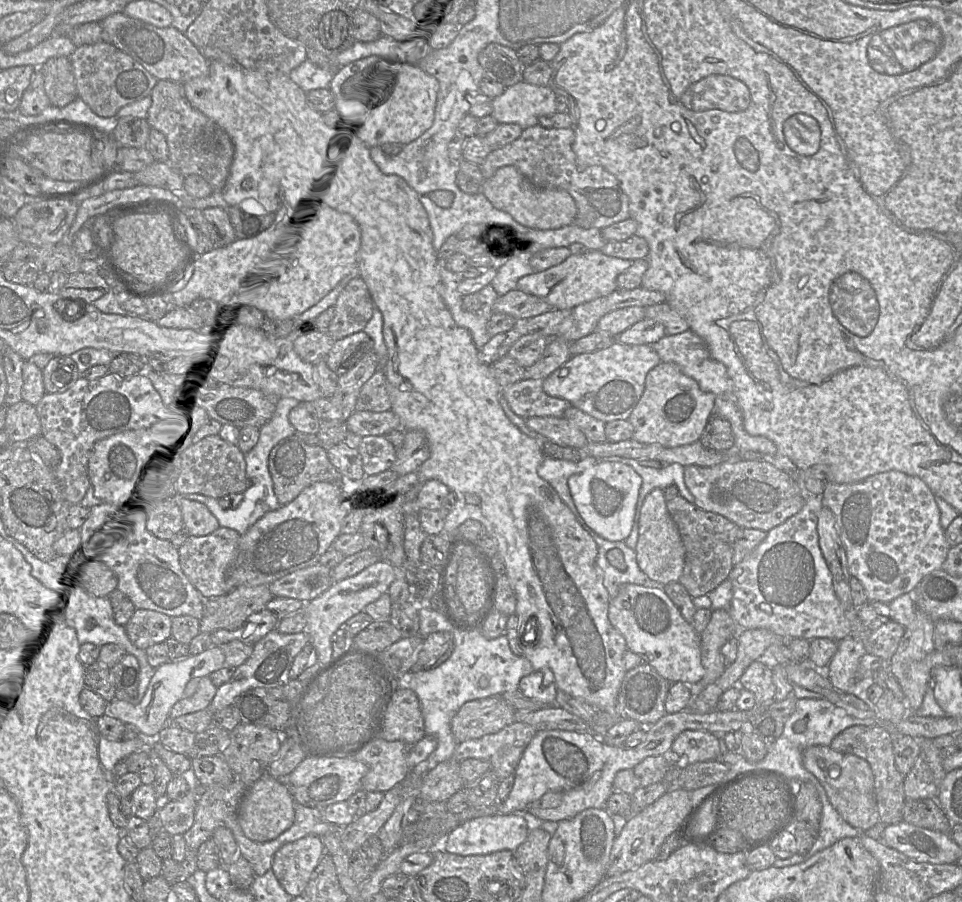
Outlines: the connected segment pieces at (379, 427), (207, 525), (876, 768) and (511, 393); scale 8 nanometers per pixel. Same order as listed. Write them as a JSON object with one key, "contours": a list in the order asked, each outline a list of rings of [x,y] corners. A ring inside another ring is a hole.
{"contours":[[[[393,411],[355,412],[346,420],[346,425],[353,437],[384,436],[386,433],[403,429],[400,418]]],[[[176,494],[176,503],[182,512],[183,528],[189,536],[206,536],[220,527],[218,520],[204,504],[180,494]]],[[[852,726],[838,734],[831,742],[835,751],[851,754],[866,760],[874,775],[874,796],[880,817],[885,825],[902,821],[905,802],[904,777],[894,762],[891,734],[880,726]]],[[[522,379],[501,390],[511,410],[523,419],[531,417],[563,417],[571,404],[549,396],[543,390],[543,380]]]]}

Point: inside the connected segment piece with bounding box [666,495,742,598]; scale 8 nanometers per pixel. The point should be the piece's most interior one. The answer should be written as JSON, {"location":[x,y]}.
{"location":[708,537]}

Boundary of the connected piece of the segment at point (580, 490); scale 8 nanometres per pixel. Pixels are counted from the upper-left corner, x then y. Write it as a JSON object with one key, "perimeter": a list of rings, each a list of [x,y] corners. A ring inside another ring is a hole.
{"perimeter":[[[598,460],[590,468],[568,479],[570,494],[579,514],[595,533],[609,541],[625,541],[630,535],[641,484],[641,476],[632,467],[607,460]]]}

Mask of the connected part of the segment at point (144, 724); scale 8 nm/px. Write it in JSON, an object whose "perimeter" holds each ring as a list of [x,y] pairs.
{"perimeter":[[[212,646],[197,655],[190,655],[179,661],[168,661],[155,668],[155,672],[143,699],[136,705],[114,699],[108,703],[108,715],[122,721],[136,725],[141,735],[147,740],[156,739],[158,733],[169,723],[170,711],[184,693],[186,684],[193,678],[209,676],[212,672],[225,667],[225,656],[219,646]]]}

